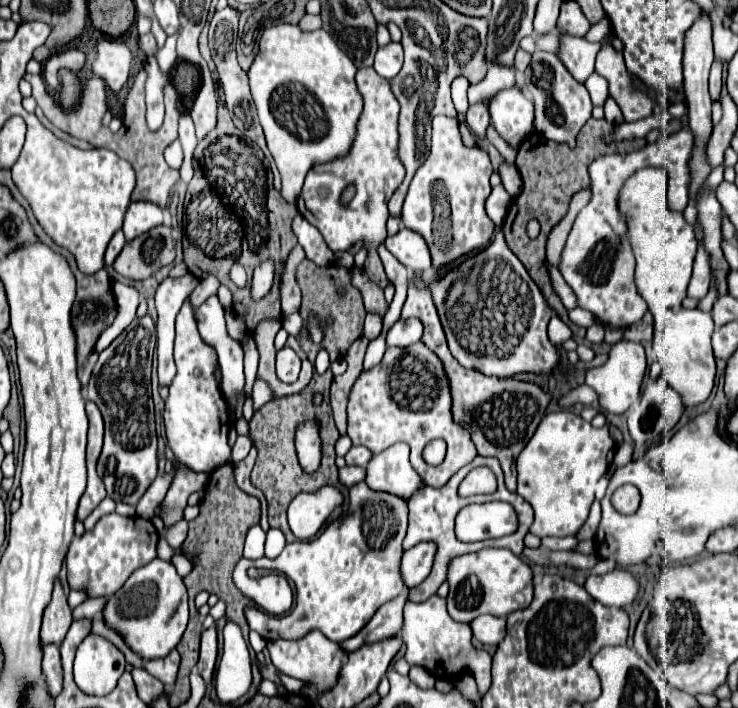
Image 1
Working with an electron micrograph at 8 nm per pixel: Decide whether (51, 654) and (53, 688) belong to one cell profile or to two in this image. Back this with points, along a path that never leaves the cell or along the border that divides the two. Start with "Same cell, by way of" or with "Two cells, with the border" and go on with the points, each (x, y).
Same cell, by way of (49, 671)

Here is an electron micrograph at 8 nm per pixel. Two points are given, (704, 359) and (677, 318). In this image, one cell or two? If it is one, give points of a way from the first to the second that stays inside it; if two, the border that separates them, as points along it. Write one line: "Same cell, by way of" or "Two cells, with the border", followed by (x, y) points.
Same cell, by way of (686, 341)

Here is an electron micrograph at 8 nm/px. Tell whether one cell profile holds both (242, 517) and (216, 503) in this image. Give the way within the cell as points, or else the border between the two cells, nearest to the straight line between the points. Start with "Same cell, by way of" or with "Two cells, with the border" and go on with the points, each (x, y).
Same cell, by way of (234, 503)

